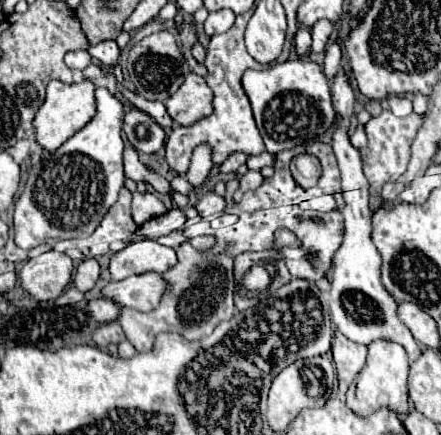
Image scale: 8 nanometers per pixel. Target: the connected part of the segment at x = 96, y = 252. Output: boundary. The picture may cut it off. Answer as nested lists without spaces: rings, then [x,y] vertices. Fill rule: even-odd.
[[[123,188],[119,192],[119,200],[109,208],[97,230],[89,238],[77,238],[77,240],[59,240],[53,248],[57,252],[65,252],[69,248],[81,250],[87,258],[91,256],[103,256],[109,252],[109,246],[117,240],[125,240],[131,234],[135,234],[139,226],[135,224],[131,216],[131,192]]]

